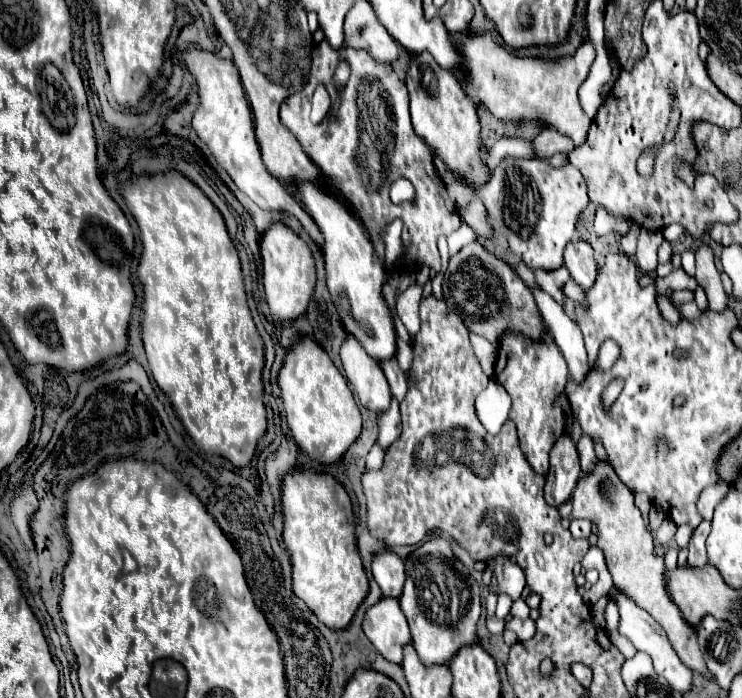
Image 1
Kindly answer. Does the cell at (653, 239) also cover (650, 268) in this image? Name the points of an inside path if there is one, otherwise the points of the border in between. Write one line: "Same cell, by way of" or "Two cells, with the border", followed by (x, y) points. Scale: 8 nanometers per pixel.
Same cell, by way of (649, 254)

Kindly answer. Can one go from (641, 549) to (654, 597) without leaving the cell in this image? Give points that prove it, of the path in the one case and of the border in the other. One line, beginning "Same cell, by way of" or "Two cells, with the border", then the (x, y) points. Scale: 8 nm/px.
Same cell, by way of (647, 573)

